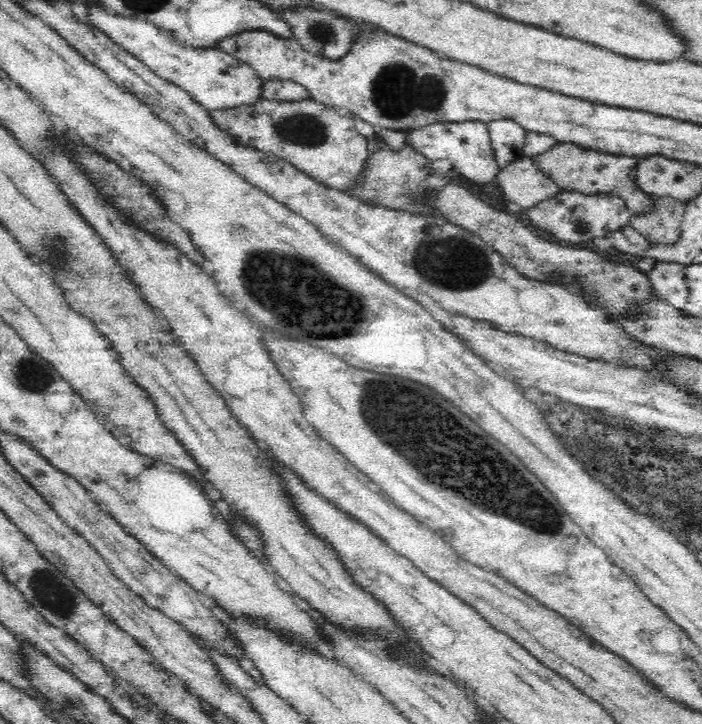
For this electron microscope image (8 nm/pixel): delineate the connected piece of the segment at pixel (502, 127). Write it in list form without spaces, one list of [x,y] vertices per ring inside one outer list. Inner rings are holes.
[[[498,119],[487,122],[500,168],[514,162],[522,155],[527,130],[519,122],[510,119]]]

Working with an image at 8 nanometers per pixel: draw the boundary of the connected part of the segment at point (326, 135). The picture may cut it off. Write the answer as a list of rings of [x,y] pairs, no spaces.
[[[262,98],[250,106],[209,113],[216,126],[241,145],[287,160],[332,189],[347,191],[352,187],[369,157],[368,142],[356,130],[356,120],[348,113],[314,99],[282,102]]]

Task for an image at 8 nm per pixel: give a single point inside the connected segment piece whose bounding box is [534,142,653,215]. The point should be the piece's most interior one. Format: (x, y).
(573, 168)

